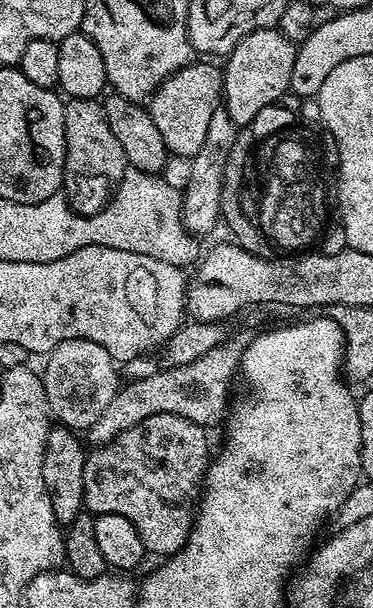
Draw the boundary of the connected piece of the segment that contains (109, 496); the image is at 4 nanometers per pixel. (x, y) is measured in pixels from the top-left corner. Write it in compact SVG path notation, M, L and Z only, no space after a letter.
M160 413L143 419L143 423L135 423L135 427L127 427L127 431L120 433L114 441L96 446L86 456L83 467L84 508L94 515L110 513L131 519L135 531L139 531L139 539L143 539L146 554L158 553L161 559L173 556L184 547L193 529L205 472L209 470L211 449L209 453L209 437L205 433L208 433L206 426L191 423L191 419Z

